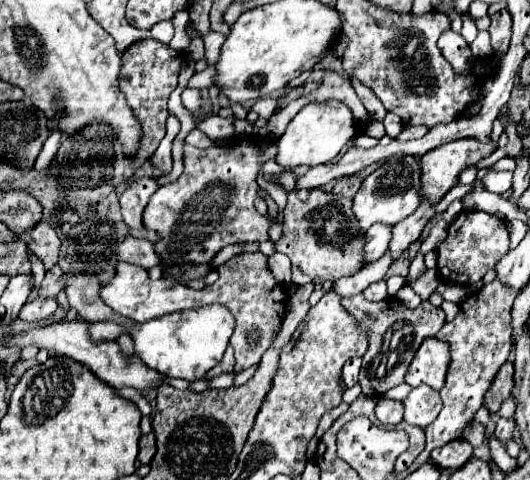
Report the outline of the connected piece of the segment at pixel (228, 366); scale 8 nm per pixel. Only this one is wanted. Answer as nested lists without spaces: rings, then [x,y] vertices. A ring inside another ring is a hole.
[[[228,346],[228,348],[226,348],[226,352],[224,352],[222,362],[220,362],[214,370],[210,370],[210,372],[206,374],[206,378],[214,378],[214,376],[218,376],[218,374],[232,372],[232,370],[234,370],[234,356],[232,356],[232,350],[230,350],[230,346]]]

